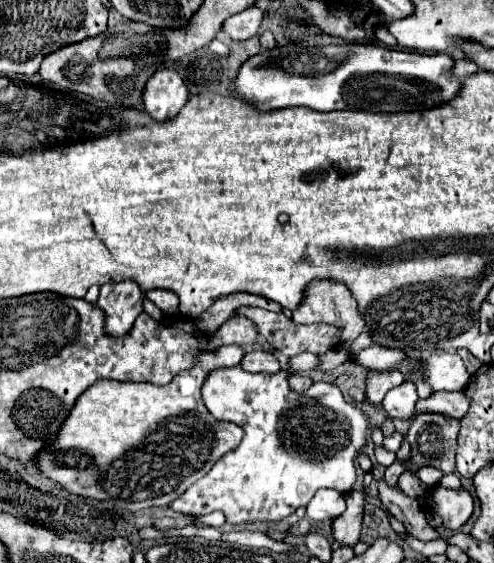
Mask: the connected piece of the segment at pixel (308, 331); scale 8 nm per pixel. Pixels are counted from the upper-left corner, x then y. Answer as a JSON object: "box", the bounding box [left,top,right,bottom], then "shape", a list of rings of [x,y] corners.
{"box":[236,308,338,358],"shape":[[[240,308],[236,314],[248,316],[258,326],[260,336],[288,358],[300,352],[328,352],[338,346],[338,330],[334,326],[298,326],[288,316],[268,312],[264,308]]]}

